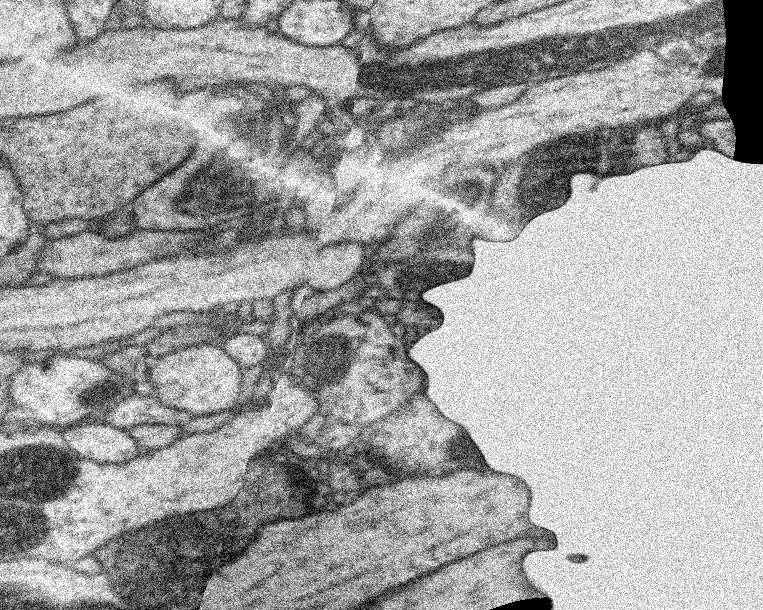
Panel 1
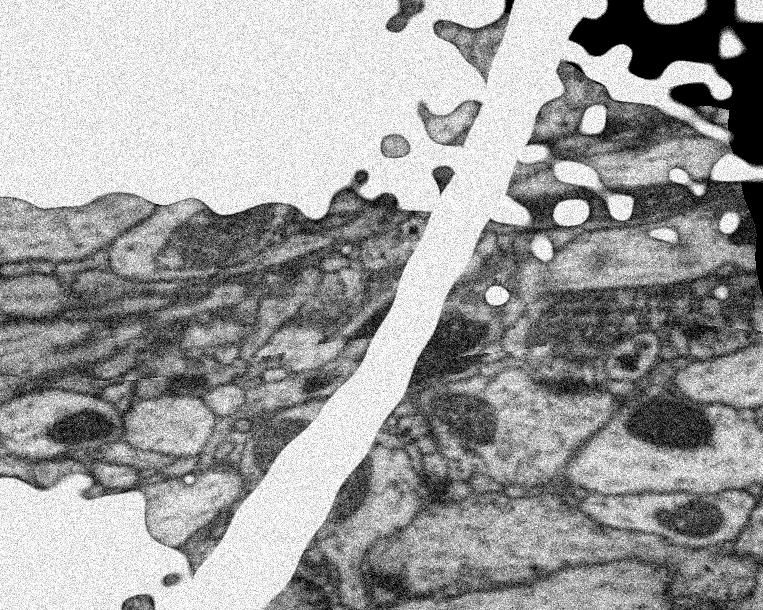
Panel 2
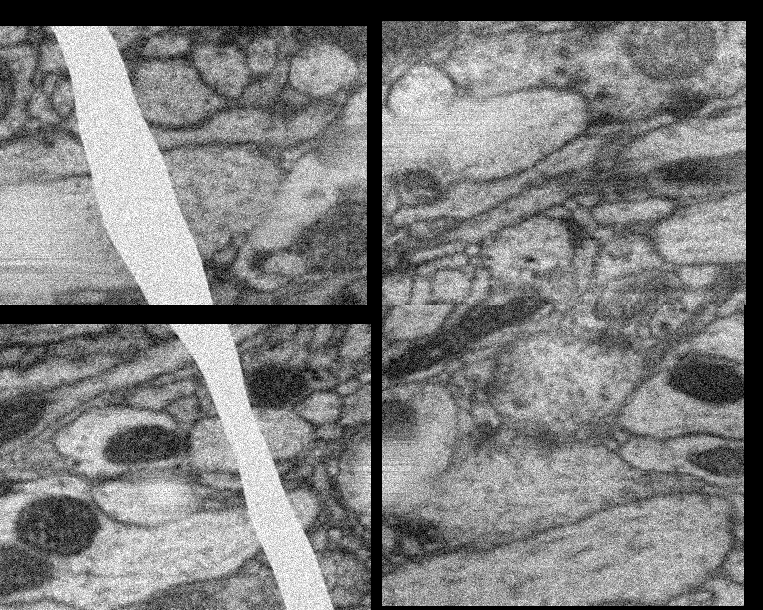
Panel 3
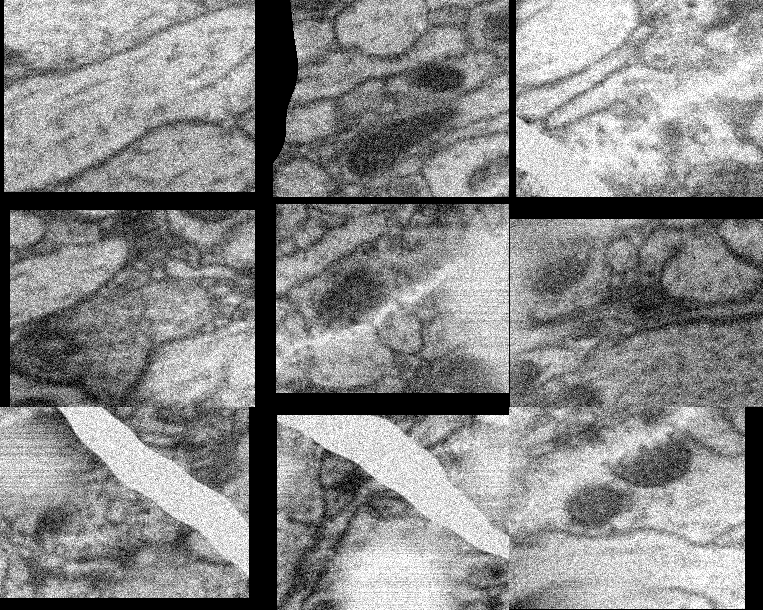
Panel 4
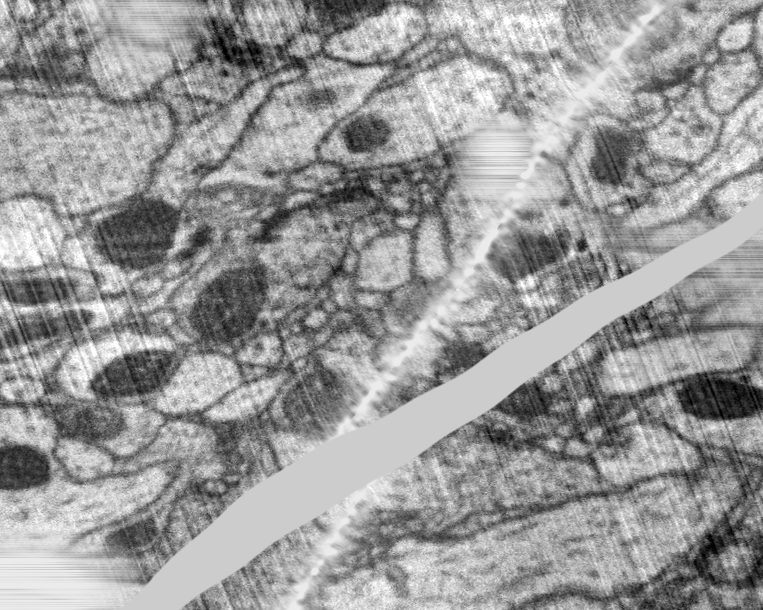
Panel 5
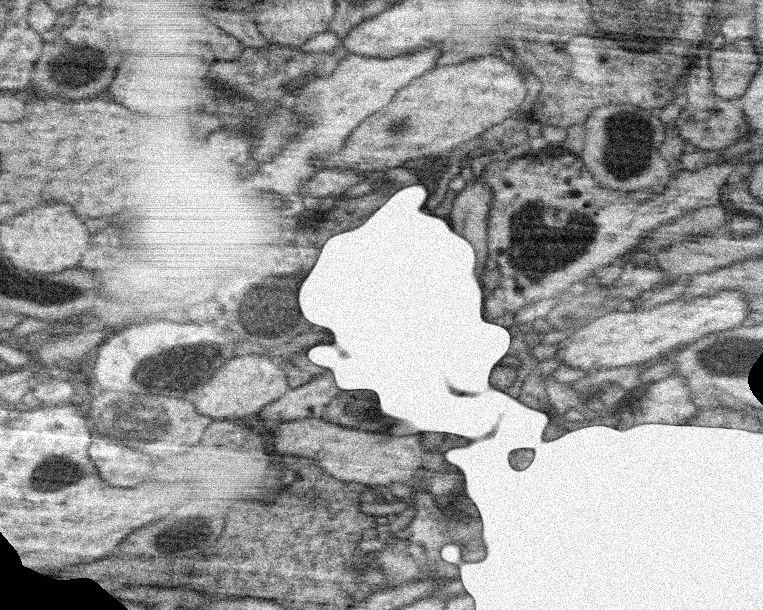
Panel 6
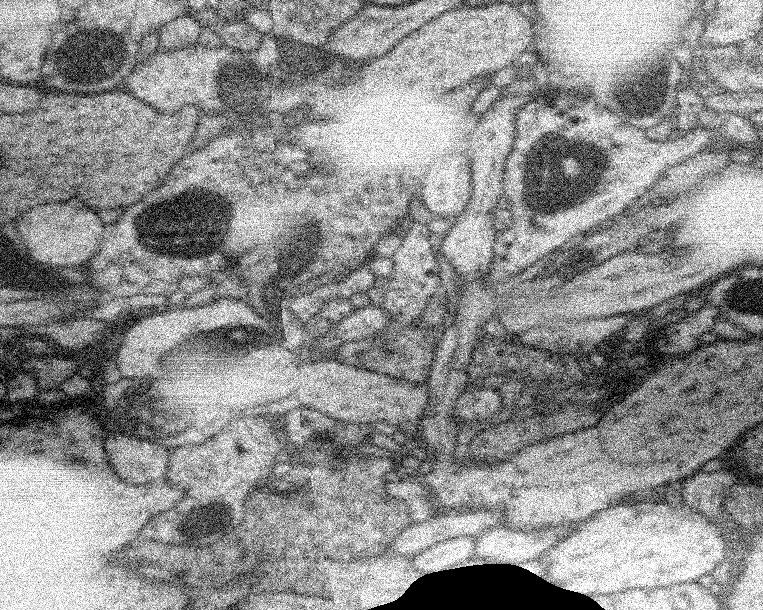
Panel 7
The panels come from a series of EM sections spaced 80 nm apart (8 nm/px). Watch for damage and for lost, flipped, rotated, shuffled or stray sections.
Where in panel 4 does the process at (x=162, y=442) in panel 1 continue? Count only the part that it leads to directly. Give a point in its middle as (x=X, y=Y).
(x=19, y=229)

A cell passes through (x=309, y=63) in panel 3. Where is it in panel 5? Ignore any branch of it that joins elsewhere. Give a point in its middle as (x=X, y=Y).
(x=270, y=18)

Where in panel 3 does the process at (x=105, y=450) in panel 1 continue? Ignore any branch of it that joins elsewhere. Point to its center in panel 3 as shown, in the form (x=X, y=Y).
(x=119, y=499)

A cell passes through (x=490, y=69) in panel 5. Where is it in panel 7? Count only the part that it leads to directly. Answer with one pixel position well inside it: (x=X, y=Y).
(x=454, y=50)

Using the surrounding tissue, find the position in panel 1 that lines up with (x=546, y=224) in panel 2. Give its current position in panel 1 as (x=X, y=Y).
(x=515, y=77)

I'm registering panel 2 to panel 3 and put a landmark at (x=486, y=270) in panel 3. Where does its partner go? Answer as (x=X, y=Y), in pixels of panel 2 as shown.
(x=363, y=273)

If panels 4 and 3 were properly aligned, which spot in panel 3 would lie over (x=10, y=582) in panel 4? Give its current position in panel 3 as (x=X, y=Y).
(x=459, y=435)

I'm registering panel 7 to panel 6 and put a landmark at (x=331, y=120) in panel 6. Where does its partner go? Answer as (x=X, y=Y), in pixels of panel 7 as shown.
(x=343, y=65)

